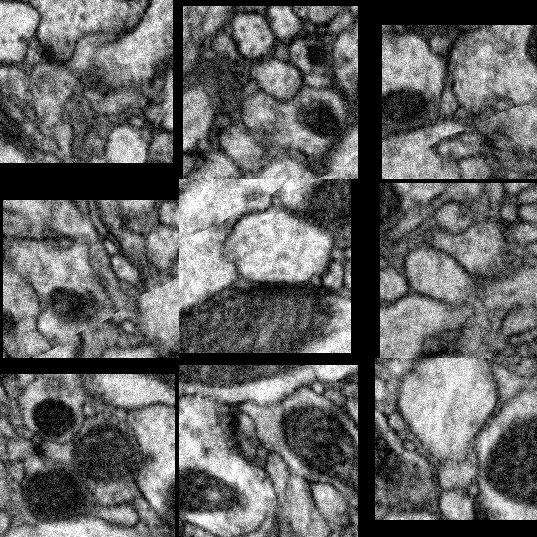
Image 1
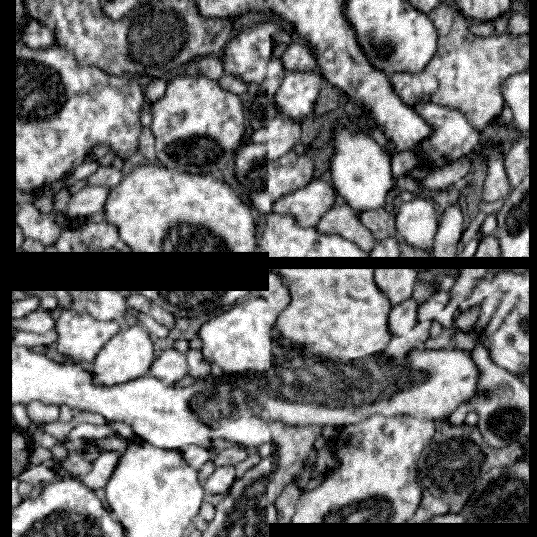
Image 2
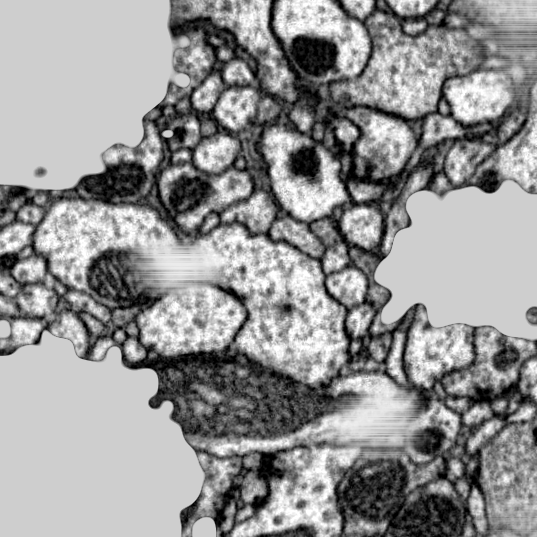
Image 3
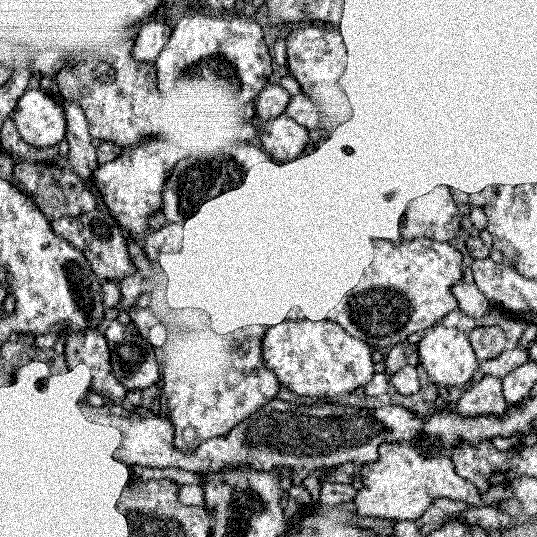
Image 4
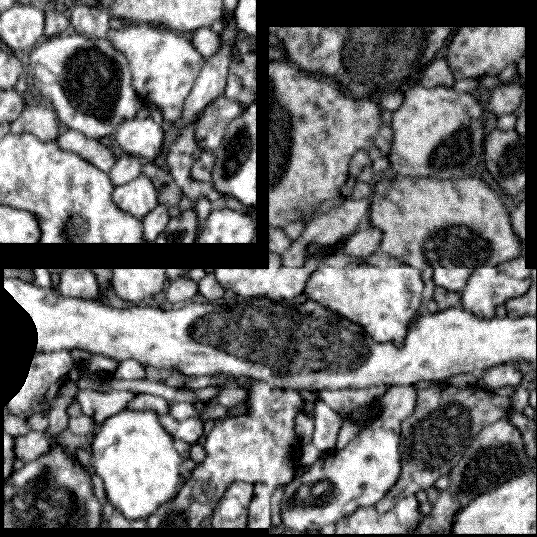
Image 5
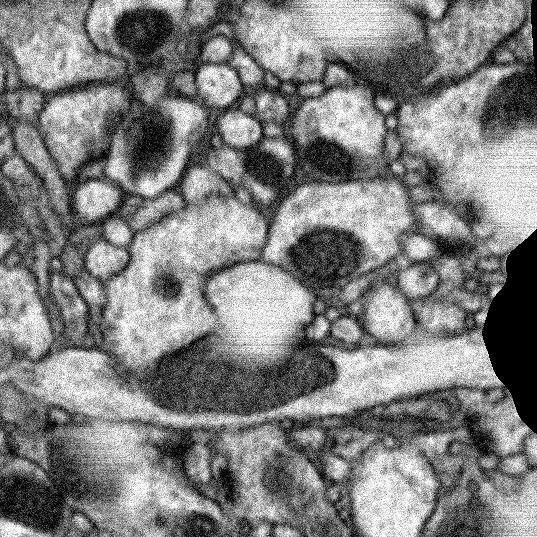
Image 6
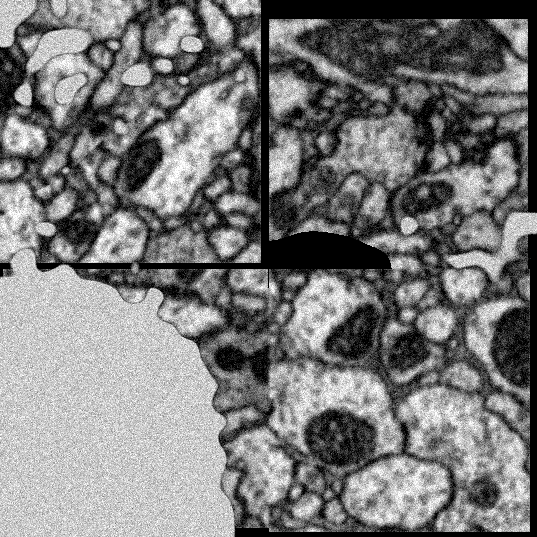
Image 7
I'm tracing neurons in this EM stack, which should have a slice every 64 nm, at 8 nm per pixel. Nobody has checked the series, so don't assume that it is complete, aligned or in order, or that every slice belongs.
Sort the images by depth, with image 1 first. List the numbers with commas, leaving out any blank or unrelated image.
1, 2, 3, 6, 5, 7, 4

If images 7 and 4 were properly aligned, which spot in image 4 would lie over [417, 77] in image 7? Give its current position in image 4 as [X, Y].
[310, 471]

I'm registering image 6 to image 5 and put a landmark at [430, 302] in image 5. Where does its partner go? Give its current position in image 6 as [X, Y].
[92, 339]

